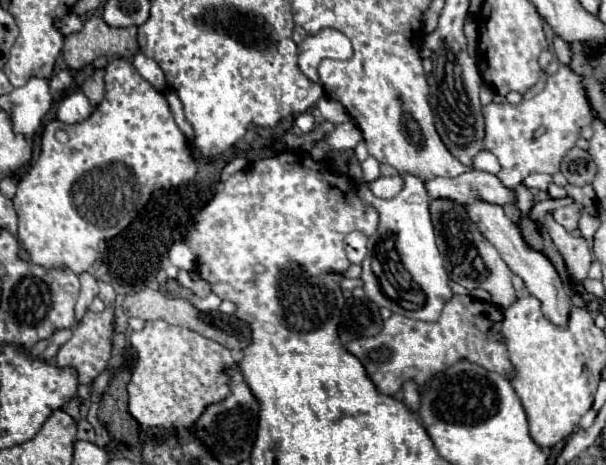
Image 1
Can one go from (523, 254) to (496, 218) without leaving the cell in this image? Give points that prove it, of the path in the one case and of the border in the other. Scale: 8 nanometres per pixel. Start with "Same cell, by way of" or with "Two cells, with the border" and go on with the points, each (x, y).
Same cell, by way of (519, 247)

